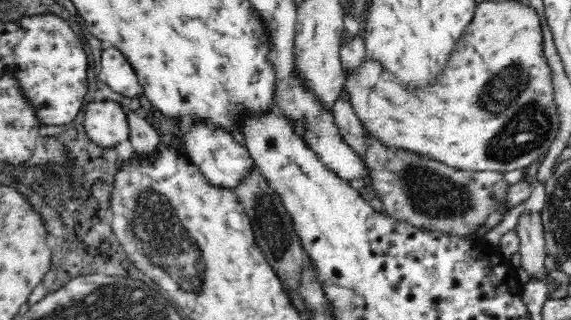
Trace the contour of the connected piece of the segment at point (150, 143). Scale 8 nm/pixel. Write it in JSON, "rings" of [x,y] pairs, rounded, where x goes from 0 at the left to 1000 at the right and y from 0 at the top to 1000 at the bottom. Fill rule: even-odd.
{"rings":[[[222,344],[222,378],[228,406],[228,441],[236,478],[263,484],[273,472],[280,447],[278,419],[252,363],[252,344]]]}

